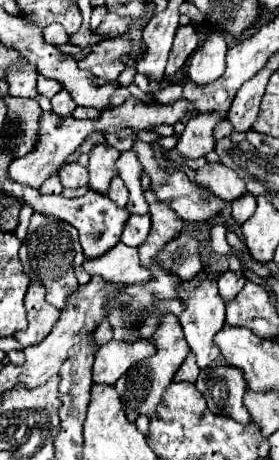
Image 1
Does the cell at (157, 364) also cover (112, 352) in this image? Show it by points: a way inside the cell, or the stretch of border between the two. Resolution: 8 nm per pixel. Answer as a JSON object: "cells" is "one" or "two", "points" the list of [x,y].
{"cells":"two","points":[[115,384],[130,367],[139,363],[142,359],[147,359],[156,354],[155,344],[148,340]]}

